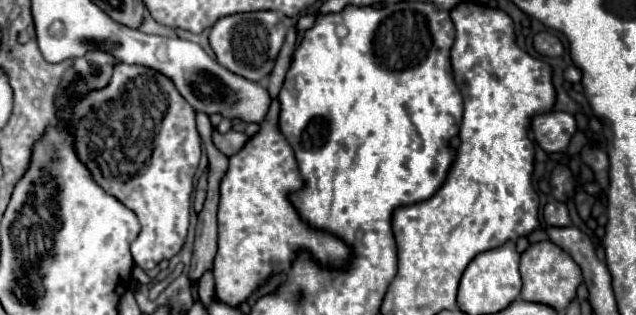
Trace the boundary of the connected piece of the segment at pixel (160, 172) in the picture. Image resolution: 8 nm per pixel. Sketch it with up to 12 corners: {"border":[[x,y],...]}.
{"border":[[165,74],[59,88],[95,184],[137,214],[151,270],[187,236],[201,136]]}

